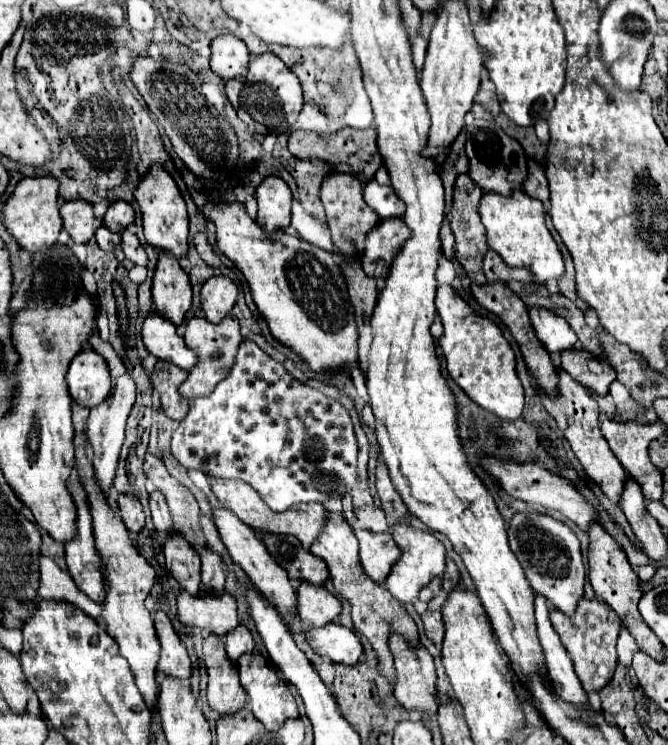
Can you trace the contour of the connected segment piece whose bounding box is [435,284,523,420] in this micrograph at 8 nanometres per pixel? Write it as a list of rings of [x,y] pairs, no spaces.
[[[447,284],[437,288],[435,306],[443,320],[445,332],[439,338],[439,348],[447,360],[449,376],[481,408],[503,420],[519,418],[523,412],[523,386],[515,372],[515,354],[499,326],[487,318],[479,318],[473,308]]]

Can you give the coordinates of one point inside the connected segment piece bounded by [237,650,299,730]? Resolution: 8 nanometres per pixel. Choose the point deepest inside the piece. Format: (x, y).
(271, 701)

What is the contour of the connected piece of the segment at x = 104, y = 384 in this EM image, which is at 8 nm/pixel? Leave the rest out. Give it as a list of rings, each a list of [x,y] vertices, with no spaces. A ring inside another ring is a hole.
[[[93,350],[79,352],[69,366],[67,384],[69,394],[77,404],[85,408],[101,404],[111,390],[111,376],[105,358]]]

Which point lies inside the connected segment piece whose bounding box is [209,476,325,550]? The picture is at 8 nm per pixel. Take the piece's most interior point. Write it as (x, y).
(304, 521)

